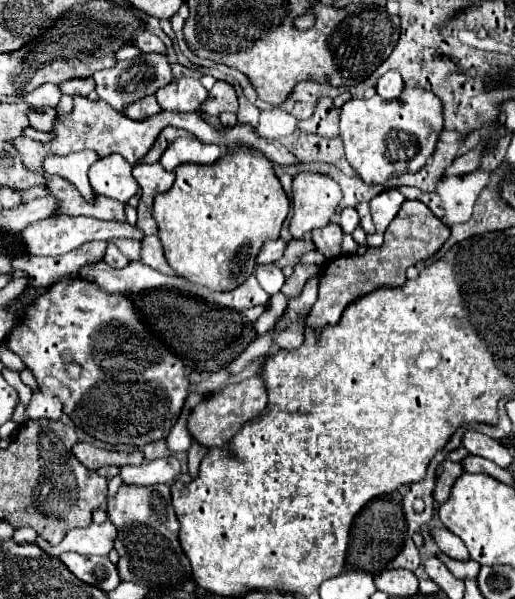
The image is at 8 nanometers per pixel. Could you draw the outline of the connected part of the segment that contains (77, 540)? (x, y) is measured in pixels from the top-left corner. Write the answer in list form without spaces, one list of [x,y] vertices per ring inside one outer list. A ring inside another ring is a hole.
[[[104,522],[104,524],[92,524],[90,528],[82,530],[70,530],[70,534],[66,534],[66,538],[58,546],[50,546],[48,542],[42,542],[42,538],[36,538],[36,544],[50,556],[58,556],[66,550],[78,554],[108,556],[110,550],[114,548],[116,534],[118,534],[116,526],[112,522]]]

